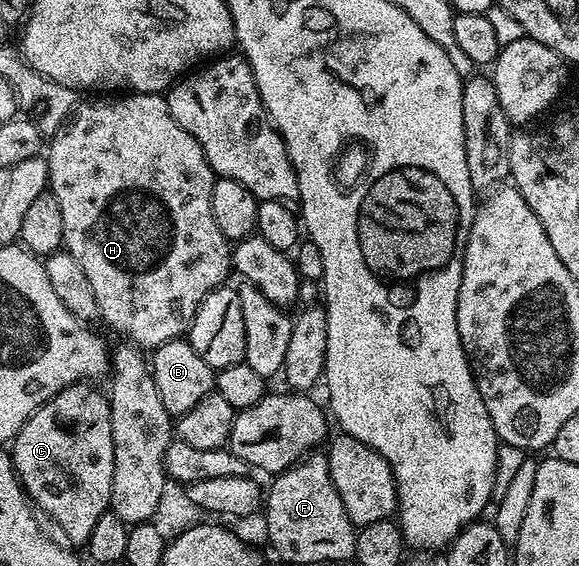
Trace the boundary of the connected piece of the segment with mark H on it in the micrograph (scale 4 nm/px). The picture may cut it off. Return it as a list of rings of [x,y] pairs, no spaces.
[[[130,91],[125,95],[106,95],[103,97],[106,97],[103,101],[86,101],[83,105],[82,102],[75,104],[74,110],[70,113],[70,118],[49,138],[48,156],[46,157],[46,166],[50,172],[48,189],[60,203],[60,215],[64,215],[64,235],[62,236],[62,243],[65,252],[71,253],[76,259],[76,263],[80,263],[80,267],[84,267],[84,275],[88,275],[88,283],[92,283],[92,292],[96,294],[96,303],[100,307],[101,320],[103,322],[107,321],[107,323],[122,336],[119,338],[133,343],[143,350],[153,351],[159,349],[164,343],[179,340],[179,338],[189,330],[192,319],[196,315],[202,300],[206,298],[211,291],[218,288],[218,286],[227,284],[228,278],[226,278],[226,276],[231,276],[232,273],[232,243],[224,235],[224,231],[220,231],[220,226],[216,223],[216,215],[212,215],[212,187],[216,180],[215,171],[208,163],[208,159],[204,155],[200,143],[196,143],[196,139],[192,135],[188,135],[188,131],[184,131],[184,127],[180,127],[180,123],[176,123],[176,119],[172,119],[172,115],[168,111],[168,103],[166,102],[165,96],[156,93],[136,93]]]

